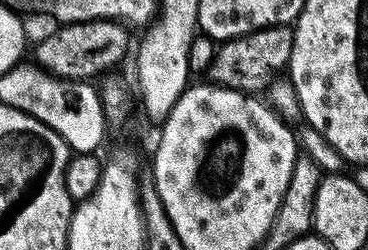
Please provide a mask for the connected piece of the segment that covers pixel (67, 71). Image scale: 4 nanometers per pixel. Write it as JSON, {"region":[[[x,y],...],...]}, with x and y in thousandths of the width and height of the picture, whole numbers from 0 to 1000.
{"region":[[[239,80],[209,96],[166,96],[136,144],[101,176],[87,236],[144,304],[177,320],[250,324],[272,288],[307,272],[340,220],[353,220],[351,128],[326,80]]]}

